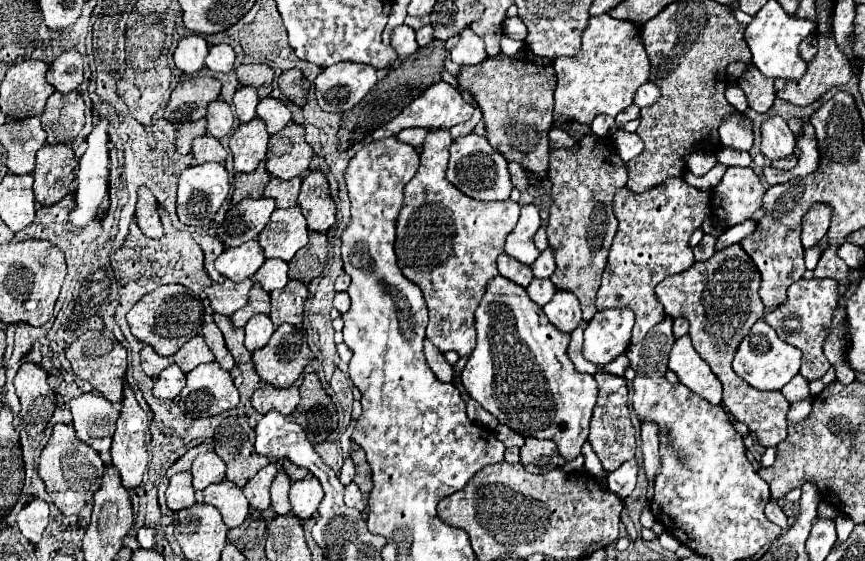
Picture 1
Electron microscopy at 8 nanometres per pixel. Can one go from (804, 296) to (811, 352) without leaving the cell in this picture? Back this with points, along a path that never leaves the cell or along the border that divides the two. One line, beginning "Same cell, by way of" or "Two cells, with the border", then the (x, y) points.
Same cell, by way of (810, 345)

